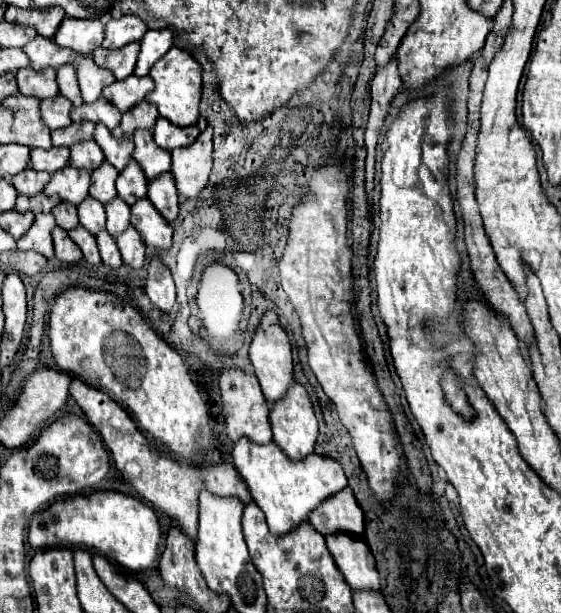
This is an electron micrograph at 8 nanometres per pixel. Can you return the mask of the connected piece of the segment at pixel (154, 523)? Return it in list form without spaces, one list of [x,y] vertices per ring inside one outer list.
[[[103,490],[91,492],[89,496],[71,496],[57,500],[47,510],[37,512],[31,518],[27,540],[37,550],[57,548],[57,546],[83,546],[95,548],[105,558],[117,562],[127,570],[145,570],[159,560],[161,526],[151,506],[141,500],[127,496],[123,492]]]

